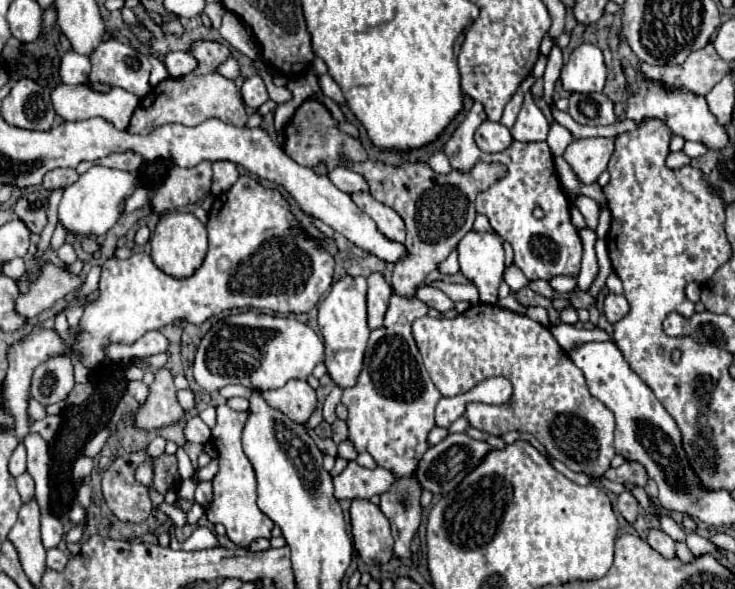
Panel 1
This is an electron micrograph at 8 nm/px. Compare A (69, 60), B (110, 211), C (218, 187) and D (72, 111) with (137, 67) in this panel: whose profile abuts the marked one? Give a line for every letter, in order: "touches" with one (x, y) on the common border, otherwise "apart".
A: touches (90, 69)
B: apart
C: apart
D: touches (112, 88)

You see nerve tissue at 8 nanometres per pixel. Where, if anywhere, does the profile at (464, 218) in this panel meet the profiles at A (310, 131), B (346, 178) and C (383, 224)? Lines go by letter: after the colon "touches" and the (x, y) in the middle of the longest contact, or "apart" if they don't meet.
A: touches (349, 159)
B: touches (358, 173)
C: touches (393, 210)

